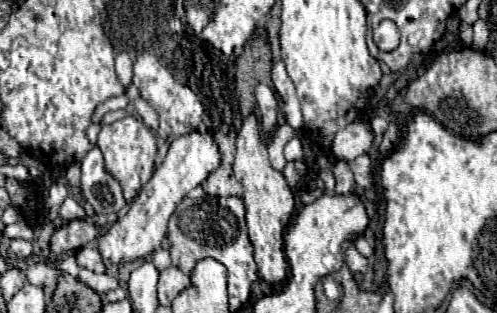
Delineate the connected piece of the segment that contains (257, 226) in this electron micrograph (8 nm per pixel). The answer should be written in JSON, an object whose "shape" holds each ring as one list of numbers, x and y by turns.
{"shape":[[254,112,244,118,242,128,236,136,236,158,234,158,232,170,234,170,234,176,244,186,242,200,246,206,248,236,254,246,254,260,258,264,258,272,266,282,270,282,272,287,278,287,288,274,288,262,282,252,282,244,284,244,282,236,286,226,290,224,292,210,296,210,296,202,290,186,284,180,284,174,274,170,268,160,266,142,262,140,258,116]]}

